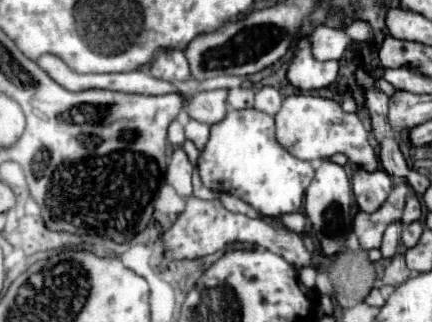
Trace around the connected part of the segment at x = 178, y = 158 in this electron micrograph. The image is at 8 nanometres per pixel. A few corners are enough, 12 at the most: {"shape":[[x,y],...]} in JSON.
{"shape":[[177,148],[167,168],[167,182],[181,198],[191,196],[193,164]]}

